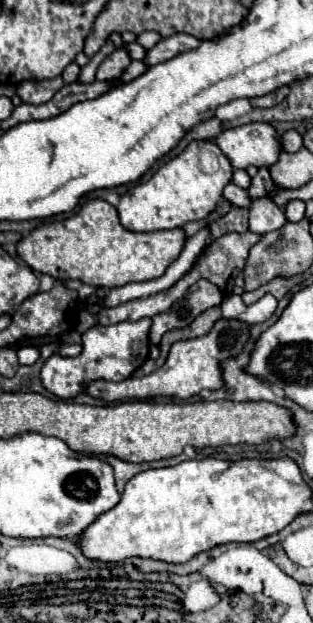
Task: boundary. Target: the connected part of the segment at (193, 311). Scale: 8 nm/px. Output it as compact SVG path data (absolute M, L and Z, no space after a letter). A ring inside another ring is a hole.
M204 278L198 280L198 282L194 282L188 288L186 296L180 298L168 312L156 314L152 318L150 342L158 344L164 332L188 326L204 310L208 310L212 306L220 306L222 298L224 298L224 294L222 294L222 290L216 284L212 284L212 282L204 280Z

